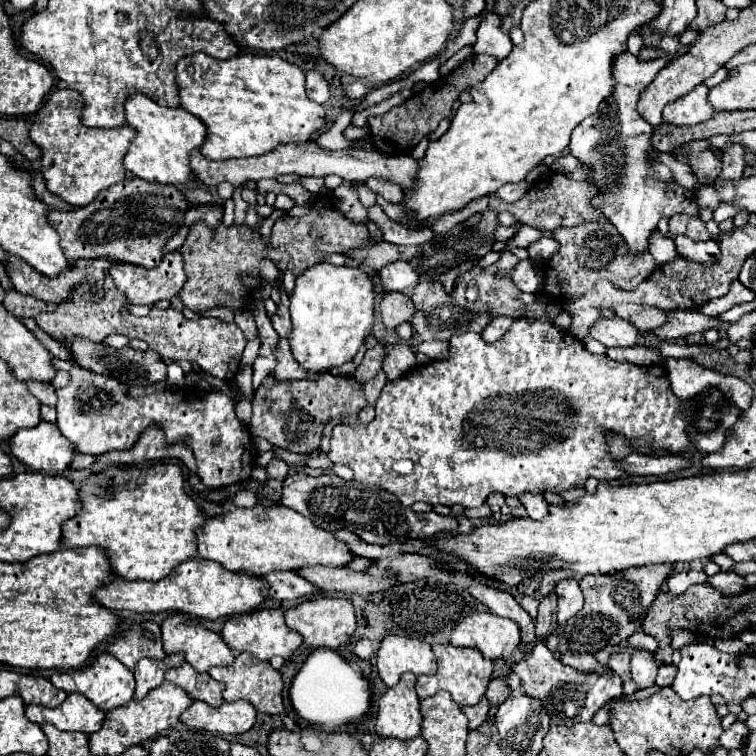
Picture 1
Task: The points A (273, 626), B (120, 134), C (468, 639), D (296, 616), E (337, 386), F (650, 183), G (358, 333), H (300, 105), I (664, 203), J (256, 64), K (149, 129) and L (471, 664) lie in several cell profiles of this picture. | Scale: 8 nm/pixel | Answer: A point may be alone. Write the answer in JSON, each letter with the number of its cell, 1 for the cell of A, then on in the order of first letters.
{"A":1,"B":2,"C":3,"D":4,"E":5,"F":6,"G":7,"H":8,"I":6,"J":8,"K":9,"L":10}

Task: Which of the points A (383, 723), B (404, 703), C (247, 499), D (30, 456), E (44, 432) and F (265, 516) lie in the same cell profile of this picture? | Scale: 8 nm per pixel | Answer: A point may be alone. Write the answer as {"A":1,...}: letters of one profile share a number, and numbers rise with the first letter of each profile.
{"A":1,"B":1,"C":2,"D":3,"E":3,"F":4}

